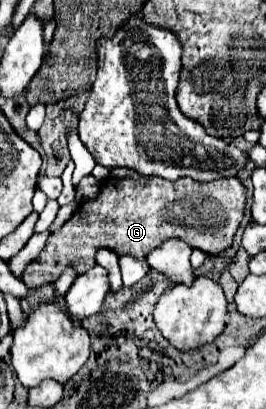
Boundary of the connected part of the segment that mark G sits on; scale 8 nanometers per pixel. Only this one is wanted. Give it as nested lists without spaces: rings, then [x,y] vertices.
[[[150,177],[148,185],[136,185],[130,179],[104,179],[98,199],[80,203],[80,209],[46,241],[46,247],[38,261],[30,263],[22,281],[30,287],[42,287],[56,283],[66,267],[74,267],[76,275],[96,265],[96,251],[110,249],[118,257],[132,255],[146,259],[152,249],[160,247],[168,239],[182,239],[192,249],[200,249],[206,255],[224,253],[236,235],[236,229],[244,217],[246,187],[238,177],[200,183],[190,177],[182,177],[174,183],[160,177]]]

